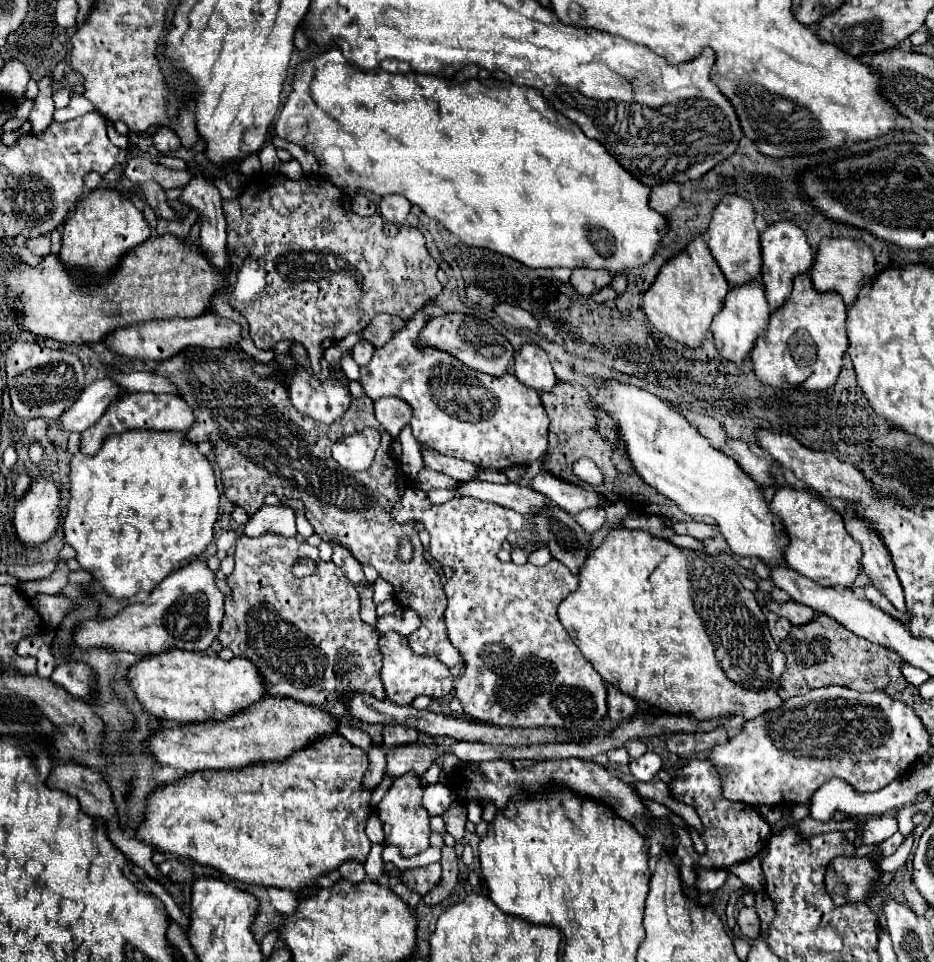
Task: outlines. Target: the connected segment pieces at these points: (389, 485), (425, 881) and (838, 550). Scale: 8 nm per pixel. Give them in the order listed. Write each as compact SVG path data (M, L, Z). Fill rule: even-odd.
M190 347L188 351L180 351L172 359L166 359L166 361L158 363L156 371L154 371L156 375L164 375L164 377L172 379L172 383L176 383L178 395L194 409L196 421L186 431L186 439L190 439L192 443L198 443L198 441L212 443L212 451L214 451L216 463L218 463L220 473L222 473L224 495L234 505L240 505L242 509L250 511L250 515L264 505L264 495L266 493L286 495L286 497L292 497L292 499L302 499L302 503L308 511L308 521L314 527L316 535L320 535L326 543L338 543L338 545L346 547L356 557L356 561L360 565L374 567L378 571L378 575L394 587L396 603L418 613L422 623L416 631L412 631L408 635L408 643L410 643L412 651L416 655L436 657L448 667L454 667L456 663L462 663L460 651L456 651L456 647L452 647L452 643L448 639L448 633L444 631L446 595L444 595L444 589L442 589L442 581L434 573L434 569L426 565L424 547L422 547L422 543L418 539L418 533L414 529L414 521L404 523L404 525L392 523L392 507L396 505L396 499L404 493L406 487L410 487L414 483L410 483L408 475L404 475L404 471L400 467L400 461L396 457L388 455L388 451L390 451L388 445L392 443L392 437L376 421L374 411L372 411L372 407L374 407L372 399L368 399L364 395L362 399L354 401L356 409L348 409L344 413L344 417L340 419L340 425L338 423L324 425L320 421L308 419L308 415L300 415L300 411L296 411L296 407L292 407L292 401L288 399L288 385L278 377L272 377L272 379L256 377L254 371L252 371L252 363L254 363L254 359L248 353L236 351L232 347L230 349ZM364 427L374 427L382 433L382 443L378 447L376 459L374 459L374 463L368 471L362 471L362 473L344 471L332 459L330 449L332 449L334 441L338 439L338 433L340 433L340 437L344 437L344 435L352 435L354 431L362 431ZM402 537L410 539L412 545L414 545L412 561L406 563L406 565L396 559L396 547L398 547L398 541Z
M432 863L432 865L426 865L426 867L420 867L420 869L408 869L404 871L404 885L414 885L418 883L418 893L420 895L426 895L432 887L438 885L440 881L440 875L442 875L442 865L440 863Z
M780 487L770 503L774 517L782 521L784 533L790 539L784 549L784 561L790 569L820 583L824 587L850 587L860 571L862 549L844 529L842 517L820 501L814 493L794 487Z

